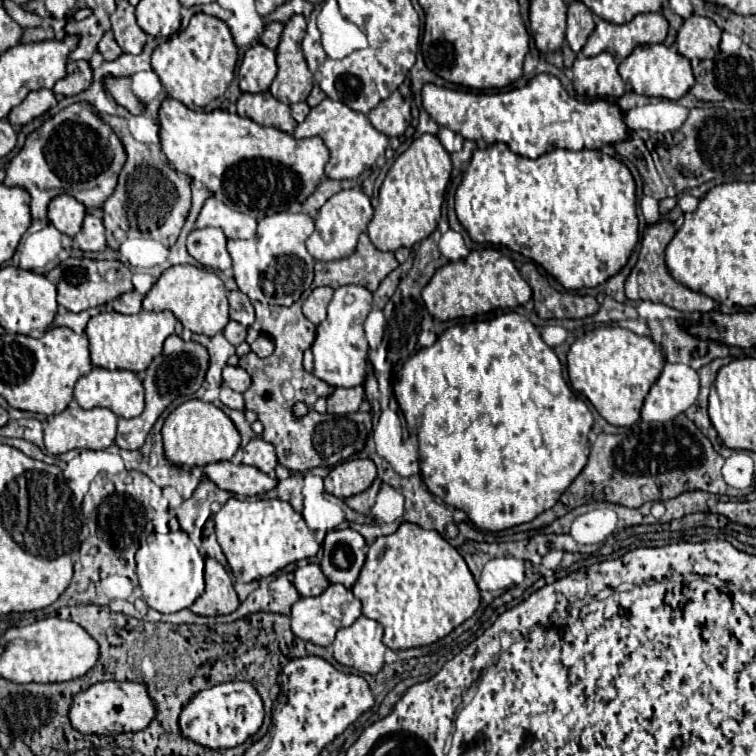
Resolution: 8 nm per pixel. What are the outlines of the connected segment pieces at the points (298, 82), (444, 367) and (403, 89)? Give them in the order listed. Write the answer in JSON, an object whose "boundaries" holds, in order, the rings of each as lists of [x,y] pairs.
{"boundaries":[[[[293,15],[285,23],[285,31],[277,47],[279,73],[271,85],[271,95],[287,105],[305,101],[313,89],[313,73],[309,71],[301,51],[305,25],[303,15]]],[[[515,311],[511,313],[501,313],[491,319],[483,321],[469,321],[465,325],[455,325],[449,327],[431,347],[425,347],[417,351],[406,363],[405,367],[397,373],[397,379],[393,383],[393,391],[397,397],[397,403],[401,407],[407,424],[411,432],[416,432],[419,446],[419,459],[421,459],[421,477],[429,491],[443,499],[447,505],[455,509],[463,509],[471,523],[477,529],[485,531],[503,531],[513,525],[527,523],[553,507],[557,499],[563,495],[563,491],[573,483],[573,479],[581,473],[589,457],[589,431],[593,427],[593,415],[585,401],[581,401],[565,383],[561,363],[555,355],[555,351],[541,339],[537,327],[525,317]]],[[[401,85],[393,95],[381,101],[367,117],[377,131],[387,137],[399,137],[411,123],[411,101],[413,91],[409,85]]]]}

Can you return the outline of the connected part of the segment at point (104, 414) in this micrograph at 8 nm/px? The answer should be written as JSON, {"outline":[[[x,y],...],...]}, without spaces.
{"outline":[[[71,401],[69,407],[53,417],[49,417],[49,425],[45,427],[45,449],[51,455],[61,455],[73,449],[107,449],[113,445],[117,433],[117,417],[113,411],[95,407],[95,409],[83,409],[77,401]]]}

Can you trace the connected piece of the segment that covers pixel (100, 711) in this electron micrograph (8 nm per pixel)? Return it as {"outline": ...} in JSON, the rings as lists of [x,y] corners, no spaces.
{"outline":[[[103,681],[95,683],[87,691],[81,691],[73,699],[69,719],[77,731],[83,735],[119,735],[127,731],[143,731],[157,717],[157,707],[147,693],[145,683],[131,681]]]}

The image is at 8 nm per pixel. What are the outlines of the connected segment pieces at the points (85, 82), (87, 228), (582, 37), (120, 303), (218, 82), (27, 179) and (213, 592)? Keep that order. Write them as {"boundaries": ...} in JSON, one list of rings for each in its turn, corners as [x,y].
{"boundaries":[[[[83,59],[71,61],[67,65],[67,77],[55,83],[53,93],[61,97],[75,97],[81,91],[89,89],[91,83],[93,83],[93,71],[91,71],[89,61],[83,61]]],[[[87,215],[83,221],[83,229],[75,235],[75,241],[83,251],[103,251],[105,249],[103,221],[93,215]]],[[[573,1],[567,11],[567,43],[569,43],[569,47],[575,53],[579,53],[585,47],[585,43],[593,31],[595,31],[595,15],[581,1]]],[[[139,291],[125,293],[113,301],[113,309],[119,313],[125,313],[125,315],[139,313],[143,309],[143,295]]],[[[197,13],[185,31],[175,33],[171,39],[161,43],[153,51],[151,59],[151,67],[159,75],[165,93],[193,111],[201,111],[205,105],[225,95],[229,83],[233,81],[235,65],[237,47],[229,27],[221,19],[205,13]]],[[[75,103],[47,119],[41,129],[27,137],[25,147],[11,159],[7,167],[5,185],[27,189],[31,195],[33,219],[47,221],[47,205],[59,193],[73,195],[87,209],[101,207],[113,193],[123,163],[125,149],[111,127],[103,123],[89,103]]],[[[211,557],[205,559],[205,593],[193,603],[197,615],[227,615],[239,607],[239,597],[233,589],[229,573]]]]}

